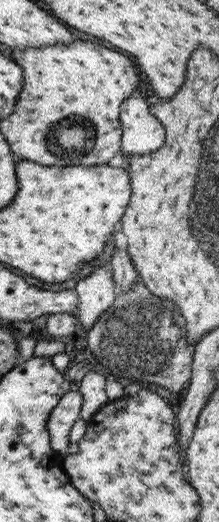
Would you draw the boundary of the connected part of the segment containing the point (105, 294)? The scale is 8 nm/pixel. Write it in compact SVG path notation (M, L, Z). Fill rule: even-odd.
M98 265L88 276L77 281L76 319L85 330L89 330L95 319L115 300L116 284L107 265Z

